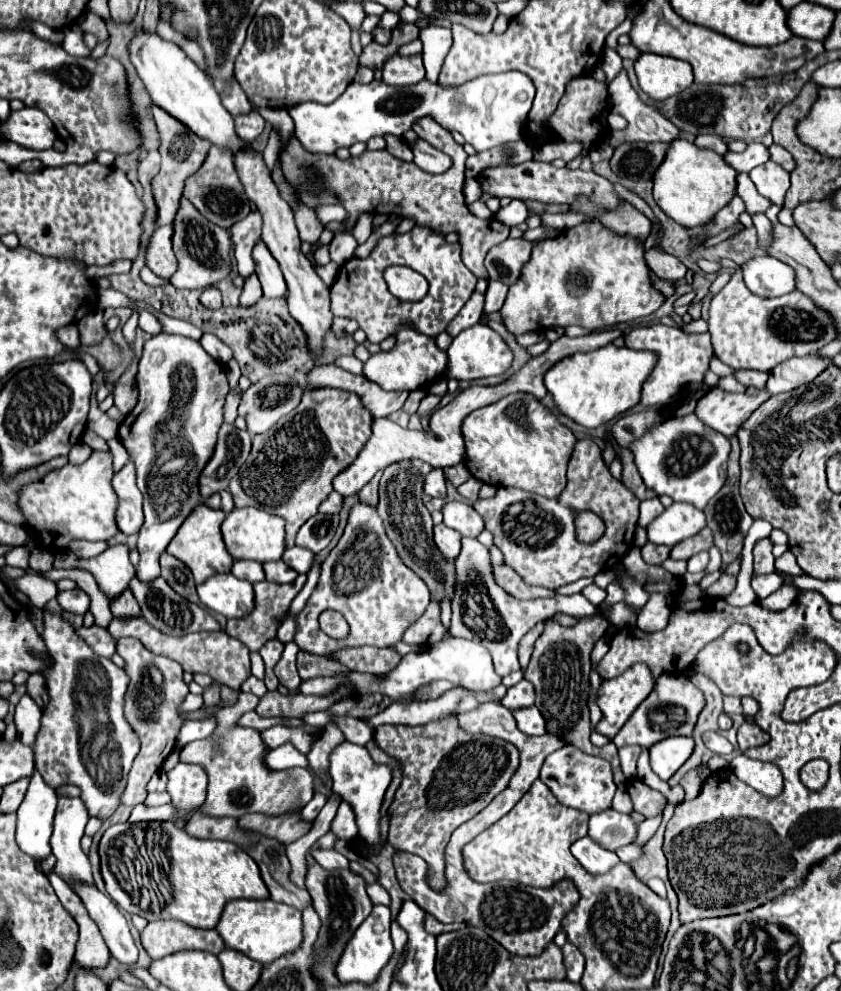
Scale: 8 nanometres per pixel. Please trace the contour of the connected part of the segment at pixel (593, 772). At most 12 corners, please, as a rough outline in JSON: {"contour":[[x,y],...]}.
{"contour":[[572,745],[544,761],[540,779],[562,805],[588,815],[616,791],[610,763]]}

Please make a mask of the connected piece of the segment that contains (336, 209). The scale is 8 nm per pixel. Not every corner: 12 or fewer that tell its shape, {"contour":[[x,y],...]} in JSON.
{"contour":[[324,205],[316,209],[320,223],[340,221],[346,211],[340,205]]}

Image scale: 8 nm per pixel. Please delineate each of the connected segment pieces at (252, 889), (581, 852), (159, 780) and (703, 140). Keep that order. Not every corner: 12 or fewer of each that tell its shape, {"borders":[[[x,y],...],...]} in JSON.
{"borders":[[[164,821],[172,901],[144,913],[214,929],[228,901],[270,897],[256,861],[236,843],[190,837]],[[590,837],[570,851],[592,875],[604,875],[620,863],[614,851]],[[155,773],[147,785],[148,793],[166,791],[167,775]],[[698,135],[700,149],[712,149],[718,155],[728,151],[726,143],[716,135]]]}

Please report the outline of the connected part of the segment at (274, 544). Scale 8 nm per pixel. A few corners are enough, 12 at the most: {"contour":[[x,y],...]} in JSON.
{"contour":[[232,509],[222,537],[234,559],[280,561],[286,521]]}

